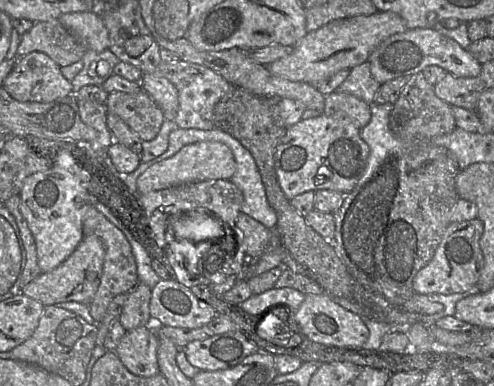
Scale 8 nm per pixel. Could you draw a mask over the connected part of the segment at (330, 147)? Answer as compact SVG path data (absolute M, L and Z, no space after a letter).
M325 115L301 119L287 129L275 153L275 170L281 189L286 197L291 200L295 196L307 191L322 189L333 190L343 194L354 189L359 179L364 174L369 147L360 135L359 128L348 117L333 117Z

